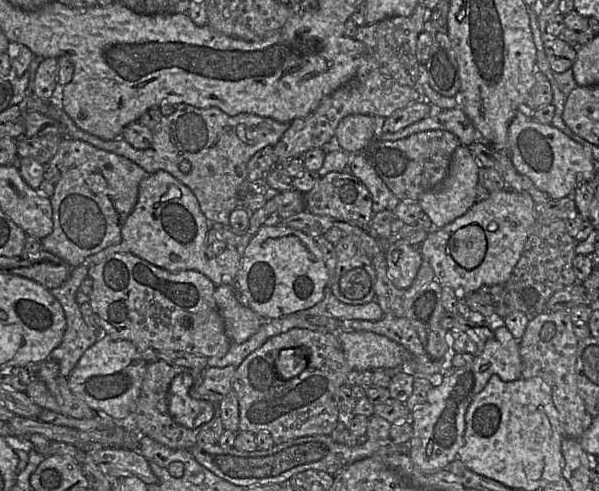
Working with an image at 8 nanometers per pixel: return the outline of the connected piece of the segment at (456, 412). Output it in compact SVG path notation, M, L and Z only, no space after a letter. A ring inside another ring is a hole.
M507 327L495 328L493 338L484 343L472 363L463 368L452 367L442 383L430 389L426 401L411 411L413 435L407 447L413 463L425 473L446 469L464 444L466 413L475 396L484 389L492 375L510 382L521 378L522 371L519 341Z

